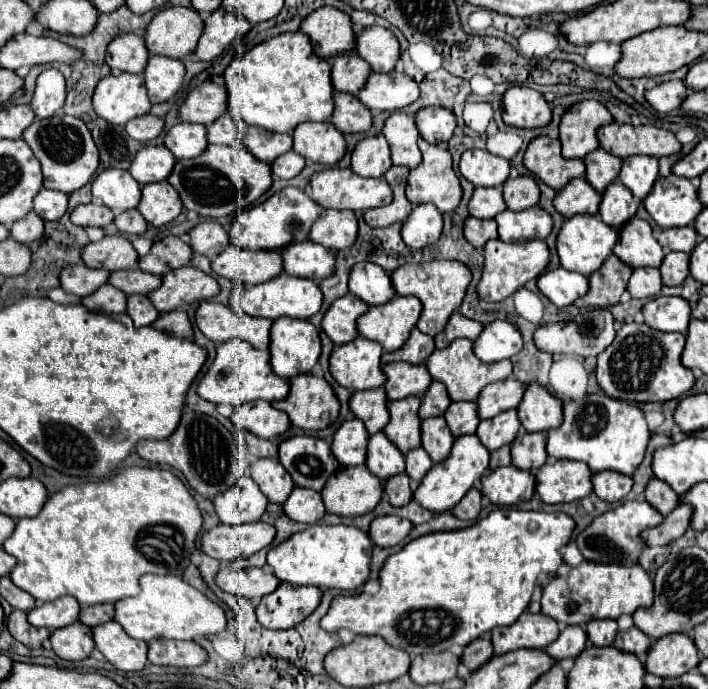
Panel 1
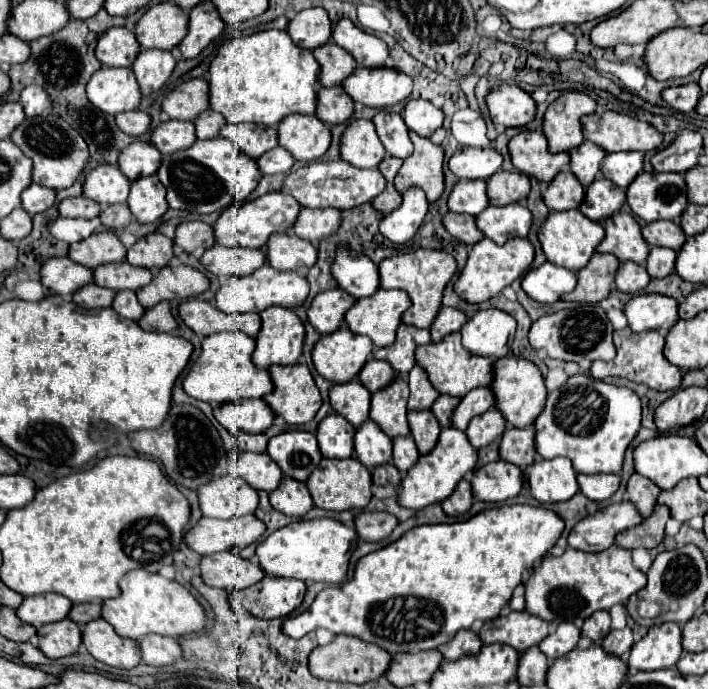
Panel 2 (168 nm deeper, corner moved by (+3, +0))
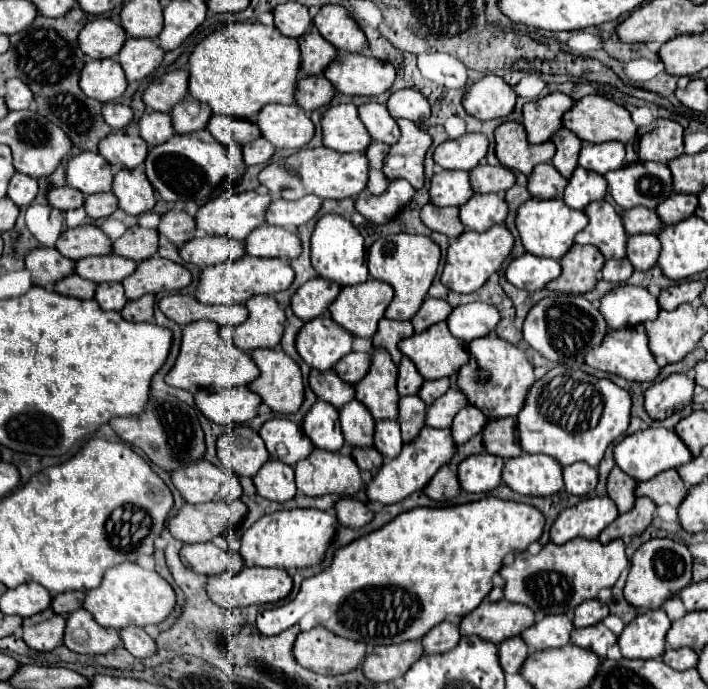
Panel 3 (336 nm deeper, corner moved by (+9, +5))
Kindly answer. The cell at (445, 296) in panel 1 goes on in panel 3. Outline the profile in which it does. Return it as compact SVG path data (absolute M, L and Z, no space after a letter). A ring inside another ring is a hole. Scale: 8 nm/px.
M398 233L390 237L378 239L370 249L368 249L368 271L372 279L386 281L394 289L394 299L386 309L388 319L398 319L398 321L410 321L420 305L424 303L430 283L436 275L436 269L440 265L440 247L422 235L408 235L408 233Z

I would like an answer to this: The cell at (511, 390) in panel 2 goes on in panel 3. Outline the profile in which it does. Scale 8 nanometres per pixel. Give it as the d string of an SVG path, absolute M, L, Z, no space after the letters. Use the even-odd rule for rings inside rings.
M490 335L468 343L470 363L458 371L458 387L466 393L468 401L478 407L488 419L516 417L522 411L526 395L534 385L534 369L526 355L512 343Z

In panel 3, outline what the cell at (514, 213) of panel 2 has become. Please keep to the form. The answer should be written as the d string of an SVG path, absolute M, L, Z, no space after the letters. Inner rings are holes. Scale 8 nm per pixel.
M474 193L468 203L460 209L460 221L466 229L488 231L492 225L502 225L508 217L508 203L498 193Z

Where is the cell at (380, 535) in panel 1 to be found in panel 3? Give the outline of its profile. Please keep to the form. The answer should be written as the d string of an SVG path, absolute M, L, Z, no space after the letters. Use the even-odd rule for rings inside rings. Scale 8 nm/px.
M340 499L336 503L336 511L340 525L352 529L366 527L374 519L374 511L366 503L360 503L356 499Z

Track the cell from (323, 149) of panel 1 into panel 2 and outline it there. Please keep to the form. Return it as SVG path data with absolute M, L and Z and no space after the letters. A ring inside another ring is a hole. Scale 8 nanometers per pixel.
M290 114L278 122L278 144L296 160L318 160L330 146L330 130L316 116Z

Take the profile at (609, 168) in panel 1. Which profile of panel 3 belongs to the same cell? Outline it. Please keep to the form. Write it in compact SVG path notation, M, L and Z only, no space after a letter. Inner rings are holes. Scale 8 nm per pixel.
M562 129L558 131L558 135L552 137L554 145L556 145L556 155L552 159L552 165L566 177L570 179L570 175L574 173L574 169L578 167L578 151L582 149L584 141L578 139L572 131Z

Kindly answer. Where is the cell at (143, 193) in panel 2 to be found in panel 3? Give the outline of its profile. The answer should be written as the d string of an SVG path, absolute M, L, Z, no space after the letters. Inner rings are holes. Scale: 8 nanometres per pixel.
M142 167L118 171L114 175L114 189L112 189L112 193L120 199L120 207L128 215L148 213L156 205L154 189L150 187Z

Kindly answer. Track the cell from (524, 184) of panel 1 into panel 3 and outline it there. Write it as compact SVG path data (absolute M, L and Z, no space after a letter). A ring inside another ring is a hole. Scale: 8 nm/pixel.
M478 165L470 171L470 185L474 193L504 193L516 183L514 173L508 167Z

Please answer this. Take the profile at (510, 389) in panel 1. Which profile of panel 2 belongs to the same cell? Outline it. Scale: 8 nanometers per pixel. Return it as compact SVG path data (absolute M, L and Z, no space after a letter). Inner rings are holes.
M474 388L472 392L468 392L460 400L460 404L456 406L456 410L452 412L450 426L458 428L458 430L466 430L468 422L472 420L472 416L484 414L490 408L494 408L494 396L492 396L492 392L488 388Z

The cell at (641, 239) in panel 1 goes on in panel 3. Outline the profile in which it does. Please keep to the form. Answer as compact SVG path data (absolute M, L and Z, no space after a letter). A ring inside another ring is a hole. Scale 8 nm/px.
M596 201L584 213L588 215L588 225L576 235L576 243L596 245L606 259L626 259L628 235L616 209L608 201Z

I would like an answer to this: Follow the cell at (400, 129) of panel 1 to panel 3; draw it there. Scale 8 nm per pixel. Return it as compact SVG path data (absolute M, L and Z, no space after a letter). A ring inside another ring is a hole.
M382 103L360 105L358 113L360 113L360 119L366 125L366 129L374 141L394 145L400 139L398 123L392 119L392 115L388 113L388 109Z

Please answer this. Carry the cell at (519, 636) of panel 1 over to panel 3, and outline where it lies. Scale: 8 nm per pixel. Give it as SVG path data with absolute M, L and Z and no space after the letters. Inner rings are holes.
M502 599L490 605L480 603L480 607L462 619L460 633L478 635L500 645L502 641L520 635L526 627L532 627L534 621L534 611L530 611L530 607Z

